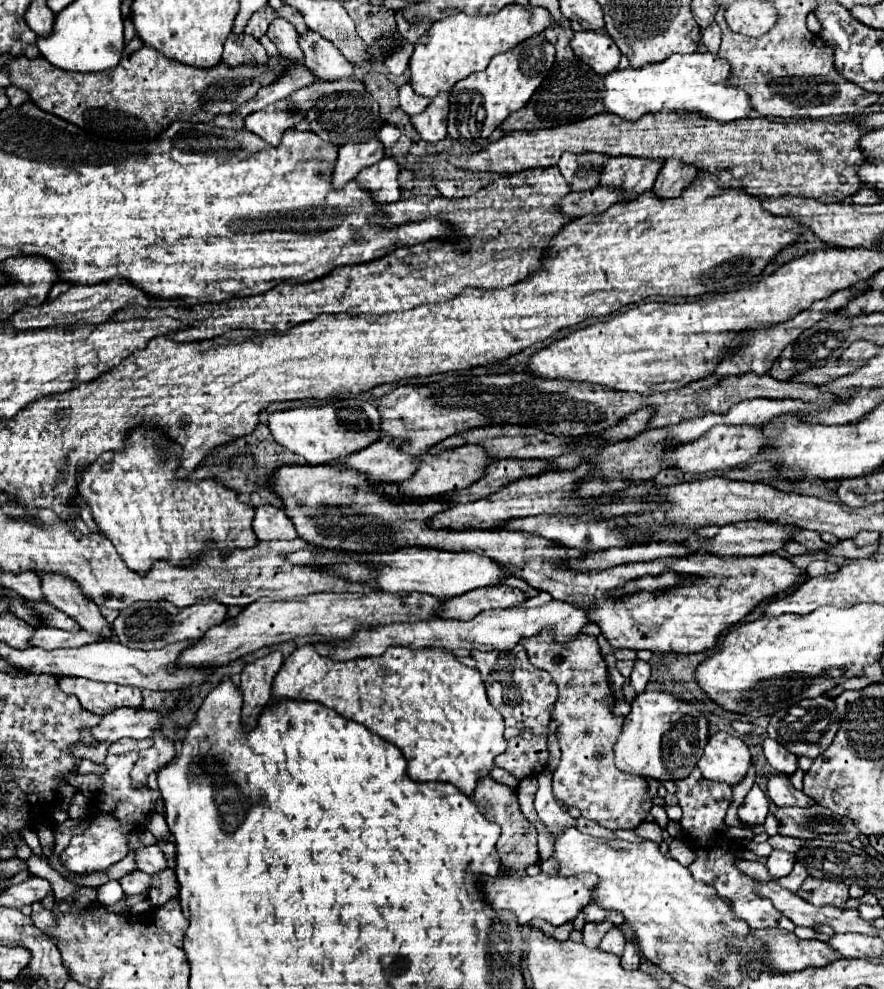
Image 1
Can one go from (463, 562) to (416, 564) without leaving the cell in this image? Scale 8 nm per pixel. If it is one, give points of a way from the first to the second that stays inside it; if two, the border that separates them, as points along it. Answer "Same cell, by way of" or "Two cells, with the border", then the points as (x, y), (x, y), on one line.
Same cell, by way of (428, 571)

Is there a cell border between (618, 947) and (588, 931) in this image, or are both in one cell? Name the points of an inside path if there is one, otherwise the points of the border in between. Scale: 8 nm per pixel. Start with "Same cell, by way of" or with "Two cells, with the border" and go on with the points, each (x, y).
Two cells, with the border (599, 948), (600, 943), (604, 938), (604, 935), (606, 935), (606, 933), (610, 931), (612, 927), (615, 926)

